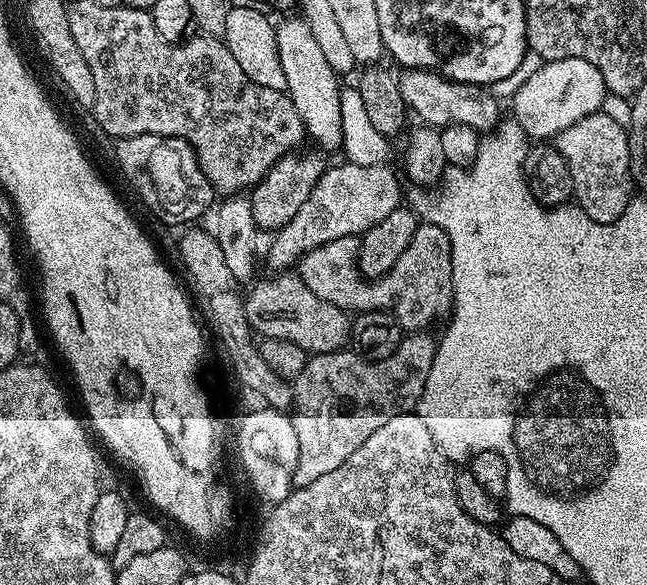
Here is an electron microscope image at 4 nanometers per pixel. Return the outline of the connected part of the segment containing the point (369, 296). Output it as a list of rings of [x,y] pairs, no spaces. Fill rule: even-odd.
[[[427,222],[417,223],[410,246],[402,250],[402,258],[385,276],[370,280],[360,273],[356,256],[360,240],[354,236],[334,238],[298,261],[300,280],[318,298],[326,298],[349,314],[358,312],[389,312],[404,330],[428,330],[435,320],[443,321],[452,310],[452,247],[444,228]],[[300,268],[300,269],[299,269]],[[444,316],[444,317],[443,317]]]

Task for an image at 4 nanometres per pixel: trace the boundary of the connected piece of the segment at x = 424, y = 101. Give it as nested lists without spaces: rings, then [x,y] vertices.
[[[404,68],[401,73],[398,79],[405,105],[415,115],[417,112],[425,125],[441,129],[447,128],[449,124],[461,124],[477,130],[492,130],[501,123],[501,101],[493,97],[487,87],[447,80],[440,73],[430,72],[426,68]]]

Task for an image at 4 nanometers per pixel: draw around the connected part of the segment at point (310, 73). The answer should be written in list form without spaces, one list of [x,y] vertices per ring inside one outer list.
[[[292,14],[289,20],[279,21],[276,24],[276,41],[278,42],[278,59],[282,61],[282,70],[286,74],[287,94],[294,102],[294,110],[298,110],[298,118],[302,118],[304,131],[309,141],[313,140],[315,147],[321,153],[337,151],[342,142],[342,106],[340,105],[340,84],[337,83],[338,73],[326,62],[318,41],[314,34],[310,34],[310,26],[306,26],[303,15]]]

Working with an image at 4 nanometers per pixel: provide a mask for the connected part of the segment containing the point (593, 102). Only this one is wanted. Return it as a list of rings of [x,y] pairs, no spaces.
[[[582,58],[549,60],[527,78],[510,99],[511,119],[525,136],[536,142],[544,142],[566,130],[566,126],[572,126],[574,122],[601,111],[605,95],[602,74],[598,74],[590,62]]]

